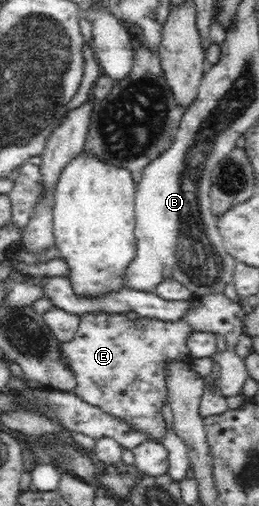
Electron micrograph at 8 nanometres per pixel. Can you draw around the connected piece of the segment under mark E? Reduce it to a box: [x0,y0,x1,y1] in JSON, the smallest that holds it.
[58,312,195,443]

